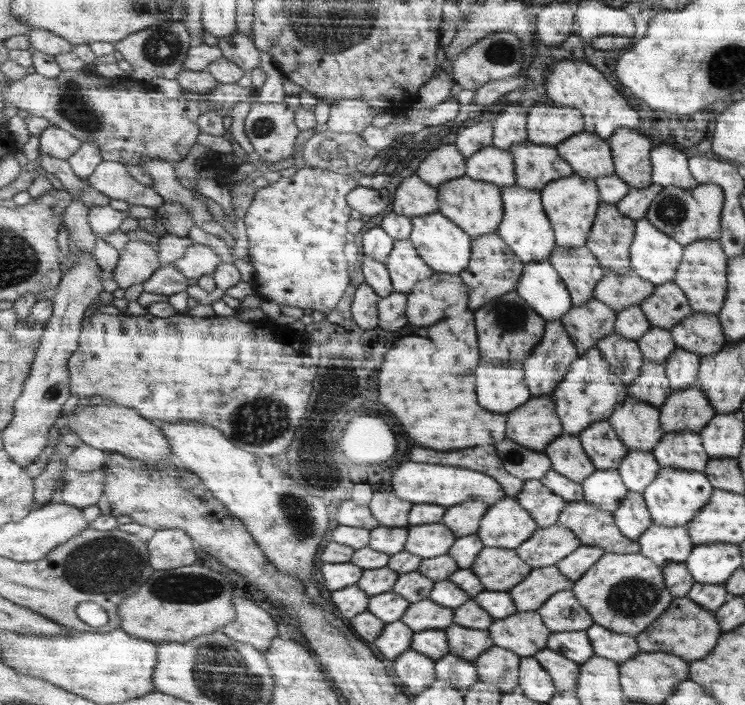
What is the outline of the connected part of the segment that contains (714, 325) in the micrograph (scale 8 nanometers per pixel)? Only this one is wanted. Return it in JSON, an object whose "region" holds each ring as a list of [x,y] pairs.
{"region":[[[692,312],[676,327],[669,329],[674,345],[698,355],[716,354],[726,346],[718,315],[710,312]]]}

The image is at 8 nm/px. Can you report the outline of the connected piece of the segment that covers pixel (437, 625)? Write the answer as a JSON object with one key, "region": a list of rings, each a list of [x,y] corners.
{"region":[[[427,597],[408,607],[402,622],[416,633],[422,630],[445,629],[451,626],[454,618],[454,608],[440,606]]]}

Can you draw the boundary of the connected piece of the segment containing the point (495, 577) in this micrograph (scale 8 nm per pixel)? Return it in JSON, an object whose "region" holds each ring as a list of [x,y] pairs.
{"region":[[[482,548],[470,569],[486,590],[510,590],[532,572],[531,565],[515,549],[506,548]]]}

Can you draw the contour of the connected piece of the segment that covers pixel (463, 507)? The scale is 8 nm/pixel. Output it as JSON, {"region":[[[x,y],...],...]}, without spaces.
{"region":[[[470,500],[468,504],[460,504],[456,508],[447,508],[444,518],[441,518],[442,524],[448,524],[448,528],[452,528],[452,532],[456,532],[456,536],[468,536],[474,534],[480,528],[483,516],[490,510],[490,506],[486,502],[480,500]]]}

